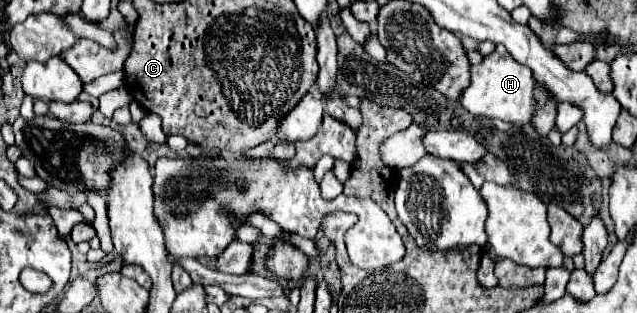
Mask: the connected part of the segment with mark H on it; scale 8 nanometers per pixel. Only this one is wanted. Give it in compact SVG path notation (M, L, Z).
M497 45L497 49L489 57L485 57L481 65L471 67L471 85L463 91L459 101L473 115L497 117L513 125L527 125L531 123L531 117L537 109L537 103L533 99L533 87L533 71L527 65L517 63L503 45Z

